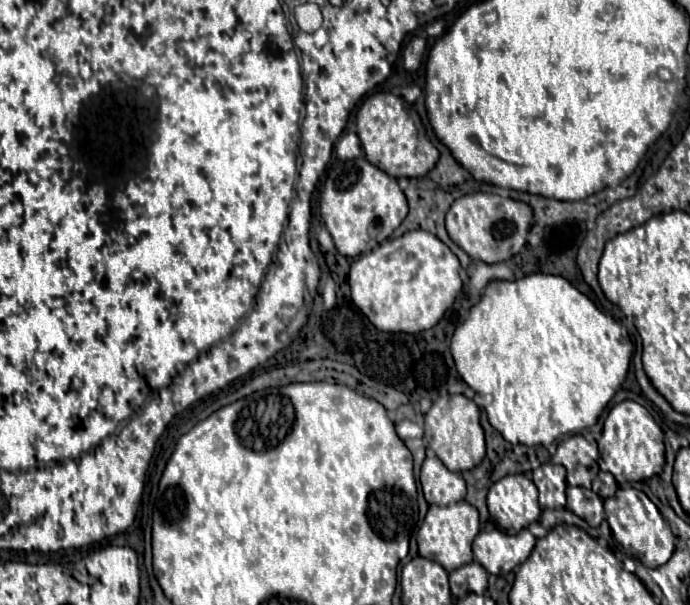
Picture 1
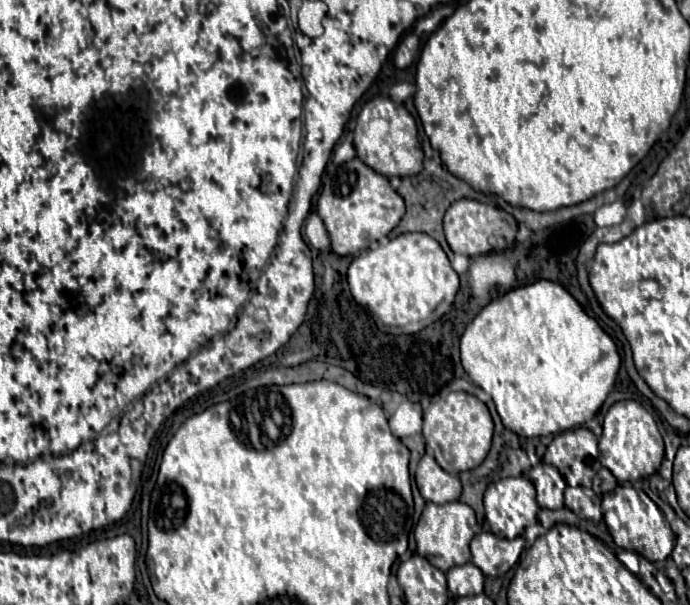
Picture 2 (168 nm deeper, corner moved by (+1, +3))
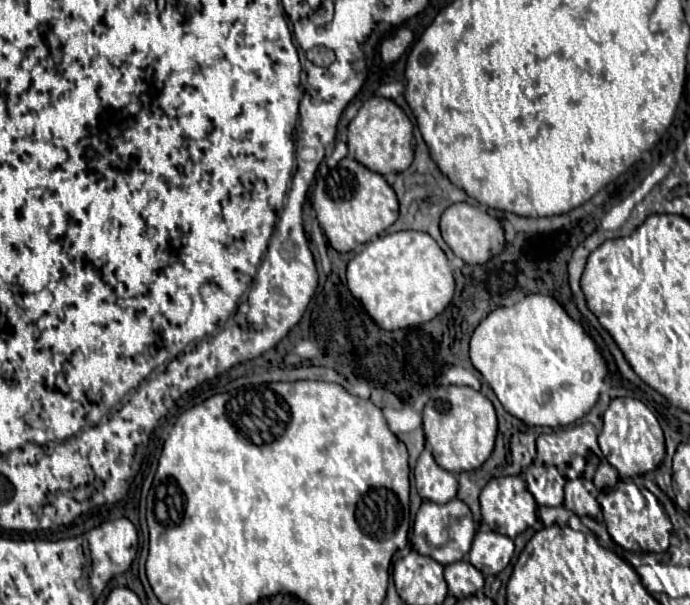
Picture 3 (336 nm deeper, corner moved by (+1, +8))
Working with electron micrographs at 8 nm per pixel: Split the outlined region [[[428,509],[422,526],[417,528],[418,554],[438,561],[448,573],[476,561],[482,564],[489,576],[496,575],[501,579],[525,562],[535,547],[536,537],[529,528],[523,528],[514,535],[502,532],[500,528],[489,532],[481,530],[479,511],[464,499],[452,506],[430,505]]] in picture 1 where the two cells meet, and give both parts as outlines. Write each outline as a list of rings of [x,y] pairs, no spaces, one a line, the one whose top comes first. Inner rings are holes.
[[[463,499],[452,506],[430,505],[428,509],[422,526],[417,528],[418,554],[428,560],[438,561],[448,573],[474,561],[473,539],[481,530],[477,508]]]
[[[500,528],[490,530],[489,532],[480,530],[478,536],[473,539],[474,561],[482,564],[489,576],[496,575],[496,577],[501,579],[507,573],[515,571],[522,562],[527,560],[527,557],[532,554],[535,543],[536,537],[533,536],[529,528],[523,528],[514,535],[502,532]]]

